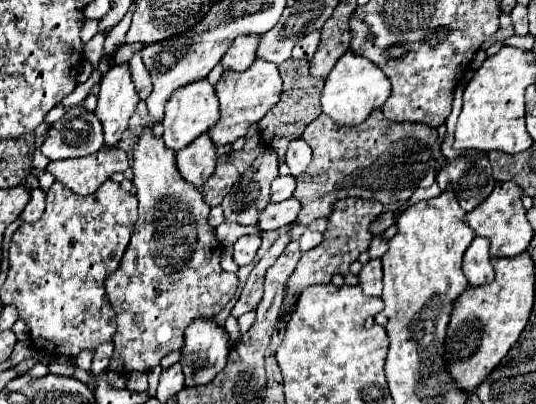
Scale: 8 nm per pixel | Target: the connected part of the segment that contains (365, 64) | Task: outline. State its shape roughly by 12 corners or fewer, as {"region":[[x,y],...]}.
{"region":[[346,51],[326,77],[322,111],[356,127],[390,97],[370,59]]}

